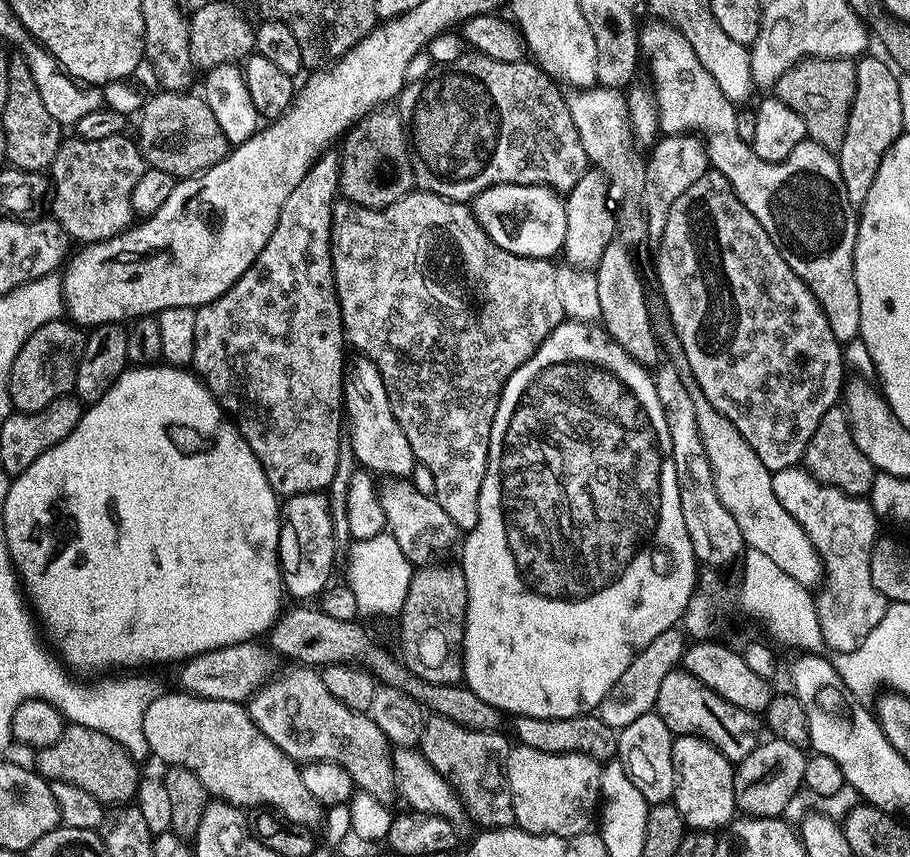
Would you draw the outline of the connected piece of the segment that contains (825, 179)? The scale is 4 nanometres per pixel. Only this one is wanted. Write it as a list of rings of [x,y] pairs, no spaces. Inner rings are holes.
[[[656,18],[653,24],[639,29],[640,55],[643,63],[648,63],[648,72],[652,75],[651,91],[656,101],[656,114],[660,117],[659,131],[664,134],[695,133],[701,134],[708,149],[708,162],[715,171],[722,173],[735,190],[737,198],[758,218],[762,230],[770,234],[774,246],[780,249],[782,258],[802,278],[814,294],[822,314],[826,314],[826,322],[830,322],[830,330],[834,330],[834,338],[847,342],[859,337],[862,314],[858,306],[858,286],[854,282],[854,246],[856,245],[857,213],[854,206],[846,198],[846,186],[842,182],[842,170],[839,159],[830,150],[826,150],[818,142],[805,138],[784,160],[776,164],[766,162],[754,154],[751,144],[738,138],[736,129],[737,109],[730,106],[726,94],[710,78],[710,70],[698,62],[698,54],[694,54],[694,46],[686,42],[686,38],[678,29],[663,19]]]

